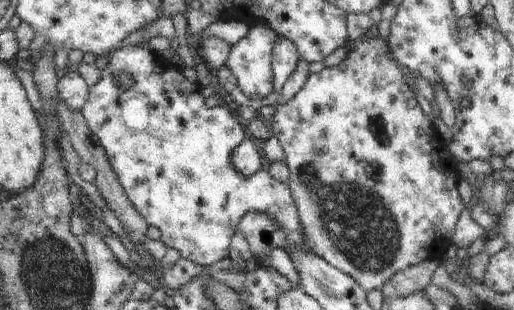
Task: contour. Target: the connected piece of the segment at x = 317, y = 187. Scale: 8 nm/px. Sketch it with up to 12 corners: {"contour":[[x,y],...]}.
{"contour":[[386,41],[274,108],[311,252],[363,291],[466,208]]}

